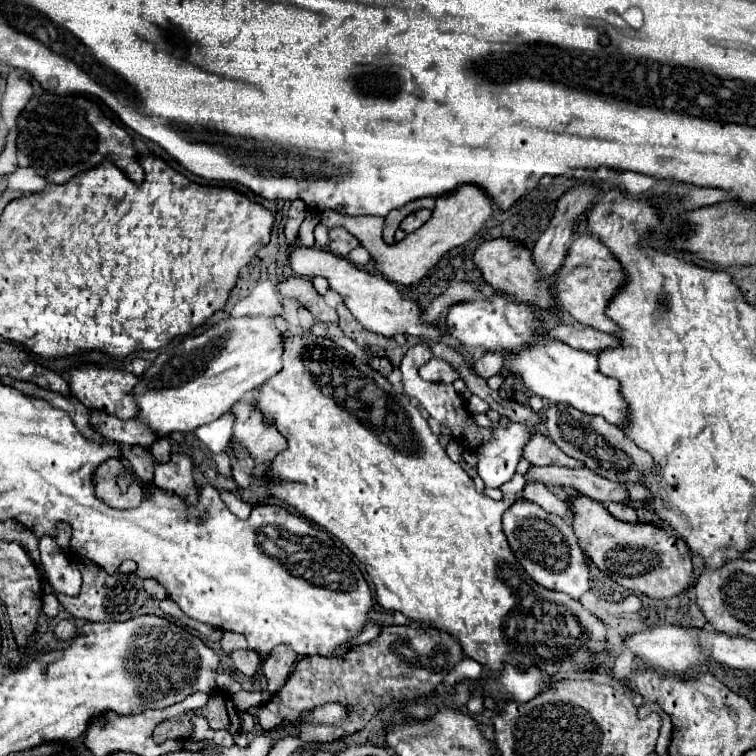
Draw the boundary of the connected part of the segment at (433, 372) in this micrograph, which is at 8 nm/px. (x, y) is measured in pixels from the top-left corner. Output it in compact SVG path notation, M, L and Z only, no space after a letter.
M432 358L426 366L426 380L430 382L454 382L456 378L458 374L454 372L454 368L440 358Z

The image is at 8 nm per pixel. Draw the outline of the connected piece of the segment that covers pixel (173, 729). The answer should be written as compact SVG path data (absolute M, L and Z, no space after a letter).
M190 712L178 716L178 718L172 718L172 720L164 720L156 726L156 732L154 736L158 736L162 730L162 734L170 736L170 738L188 738L190 734Z

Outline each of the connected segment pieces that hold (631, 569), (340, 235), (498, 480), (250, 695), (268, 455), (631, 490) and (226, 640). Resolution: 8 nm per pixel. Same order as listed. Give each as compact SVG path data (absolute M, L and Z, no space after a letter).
M586 496L574 498L570 508L574 512L572 528L584 554L620 586L646 594L648 598L672 598L690 586L692 554L678 536L654 524L620 522L600 502Z
M332 228L328 232L328 236L330 236L330 240L328 240L326 248L336 256L346 256L350 250L360 246L360 242L354 236L350 236L344 228Z
M480 418L478 424L492 426L496 440L480 448L476 470L488 488L498 488L514 476L524 446L532 438L532 428L526 424L510 424L508 428L500 428L498 424L490 424L486 418Z
M240 691L231 695L236 710L239 713L246 712L250 707L257 707L262 703L260 691Z
M242 400L234 404L232 410L236 414L234 438L240 440L240 444L244 444L248 452L252 452L252 456L256 456L256 462L258 462L256 476L262 478L266 470L266 462L272 460L276 452L284 450L284 436L280 436L276 428L264 426L260 412L256 412L250 402Z
M626 484L626 492L628 492L628 498L630 498L630 502L640 502L640 500L644 500L644 498L648 498L650 496L650 492L644 488L644 486L640 486L640 484Z
M224 632L222 640L220 640L220 646L222 646L224 654L230 654L230 652L234 652L234 650L238 650L238 648L246 648L248 644L246 644L246 638L244 638L242 634Z

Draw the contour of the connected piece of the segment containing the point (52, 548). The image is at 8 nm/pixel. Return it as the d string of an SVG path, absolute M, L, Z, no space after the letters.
M42 536L38 550L51 587L68 596L78 595L82 585L81 572L70 556L54 542L54 538Z

